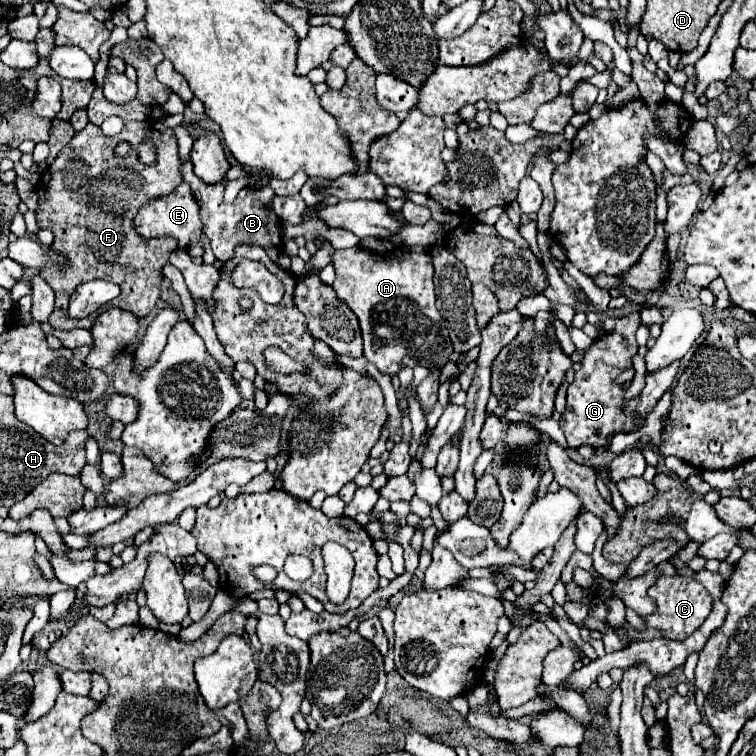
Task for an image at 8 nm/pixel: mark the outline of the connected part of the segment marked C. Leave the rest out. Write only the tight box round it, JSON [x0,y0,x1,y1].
[645,576,713,640]

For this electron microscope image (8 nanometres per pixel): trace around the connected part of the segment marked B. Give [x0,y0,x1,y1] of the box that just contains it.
[183,162,283,262]

